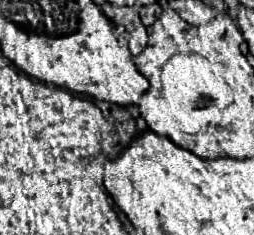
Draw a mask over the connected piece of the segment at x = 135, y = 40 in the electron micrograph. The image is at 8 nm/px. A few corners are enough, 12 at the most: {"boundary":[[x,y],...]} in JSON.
{"boundary":[[145,26],[129,34],[129,52],[139,54],[149,46]]}

